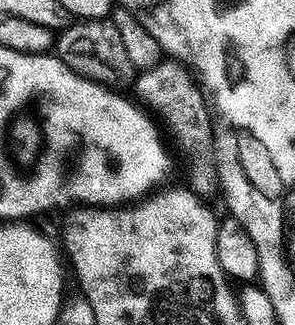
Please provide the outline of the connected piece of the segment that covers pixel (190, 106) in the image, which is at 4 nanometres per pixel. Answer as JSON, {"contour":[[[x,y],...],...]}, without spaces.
{"contour":[[[172,58],[164,59],[162,62],[146,67],[135,81],[135,89],[137,88],[138,94],[145,99],[144,107],[159,121],[164,135],[171,144],[173,139],[174,146],[189,159],[188,183],[193,191],[202,198],[209,198],[209,195],[219,188],[218,165],[213,156],[209,157],[209,147],[212,146],[213,140],[215,144],[214,117],[211,115],[210,101],[195,79],[194,73],[184,64]]]}

